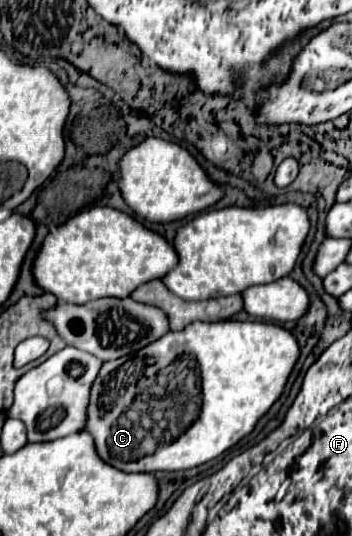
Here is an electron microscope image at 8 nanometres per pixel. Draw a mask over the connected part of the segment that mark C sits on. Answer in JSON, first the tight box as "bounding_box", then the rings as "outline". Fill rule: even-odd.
{"bounding_box":[85,321,299,473],"outline":[[[195,321],[195,323],[189,323],[187,329],[183,331],[171,331],[171,333],[165,333],[159,341],[153,341],[149,343],[147,347],[139,349],[137,355],[125,355],[125,357],[119,357],[119,359],[111,359],[111,361],[105,361],[99,369],[99,375],[97,379],[93,381],[93,387],[91,387],[91,393],[89,393],[89,405],[87,405],[87,419],[85,419],[85,431],[93,437],[95,441],[95,449],[97,449],[97,455],[109,463],[111,467],[115,469],[121,469],[121,471],[143,471],[143,473],[155,473],[155,471],[181,471],[181,469],[191,469],[191,467],[197,467],[201,463],[207,463],[215,457],[219,457],[225,449],[233,447],[241,437],[249,435],[255,427],[255,423],[259,421],[259,417],[263,417],[269,407],[275,403],[275,399],[281,395],[283,387],[285,387],[285,381],[295,365],[299,357],[299,345],[295,341],[295,337],[285,331],[283,327],[279,325],[273,325],[273,323],[263,323],[263,321],[215,321],[215,323],[205,323],[205,321]],[[173,359],[193,359],[197,363],[197,379],[195,377],[187,377],[187,373],[175,373],[173,371]]]}

